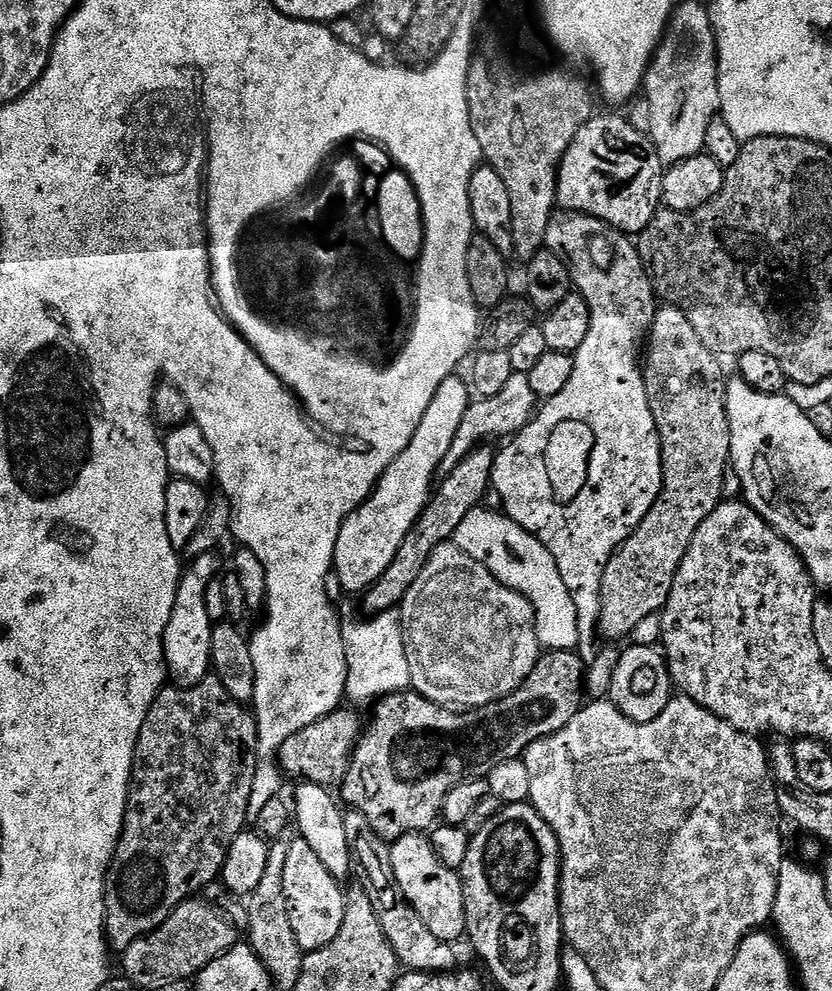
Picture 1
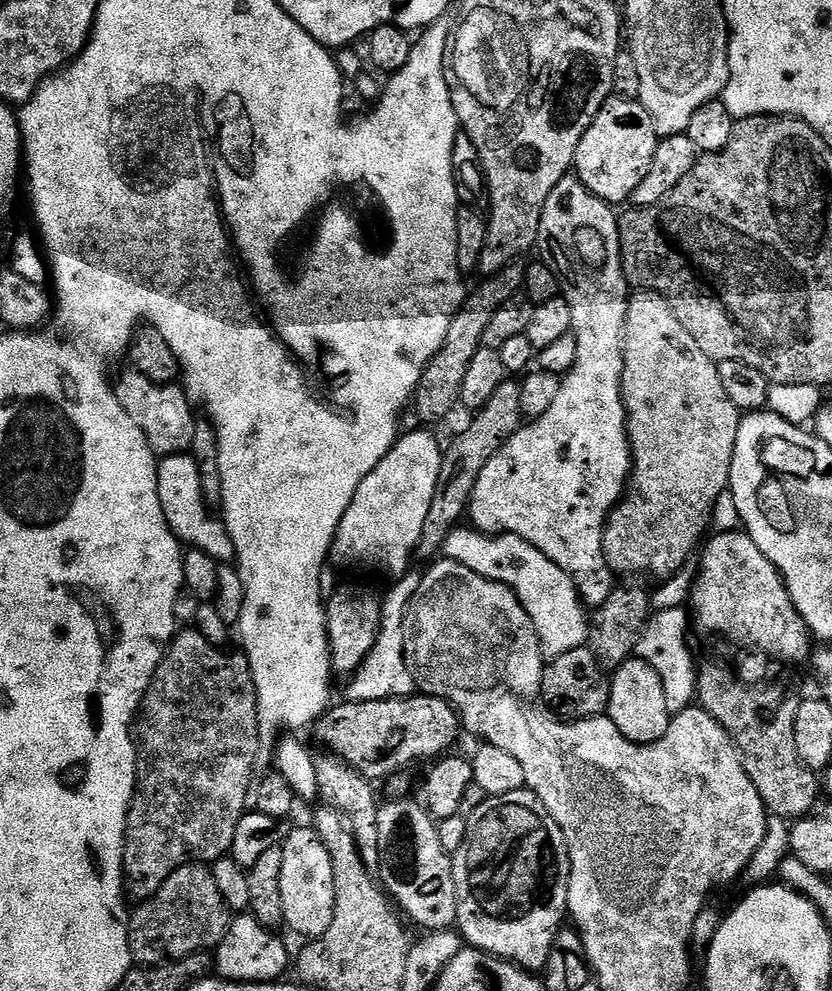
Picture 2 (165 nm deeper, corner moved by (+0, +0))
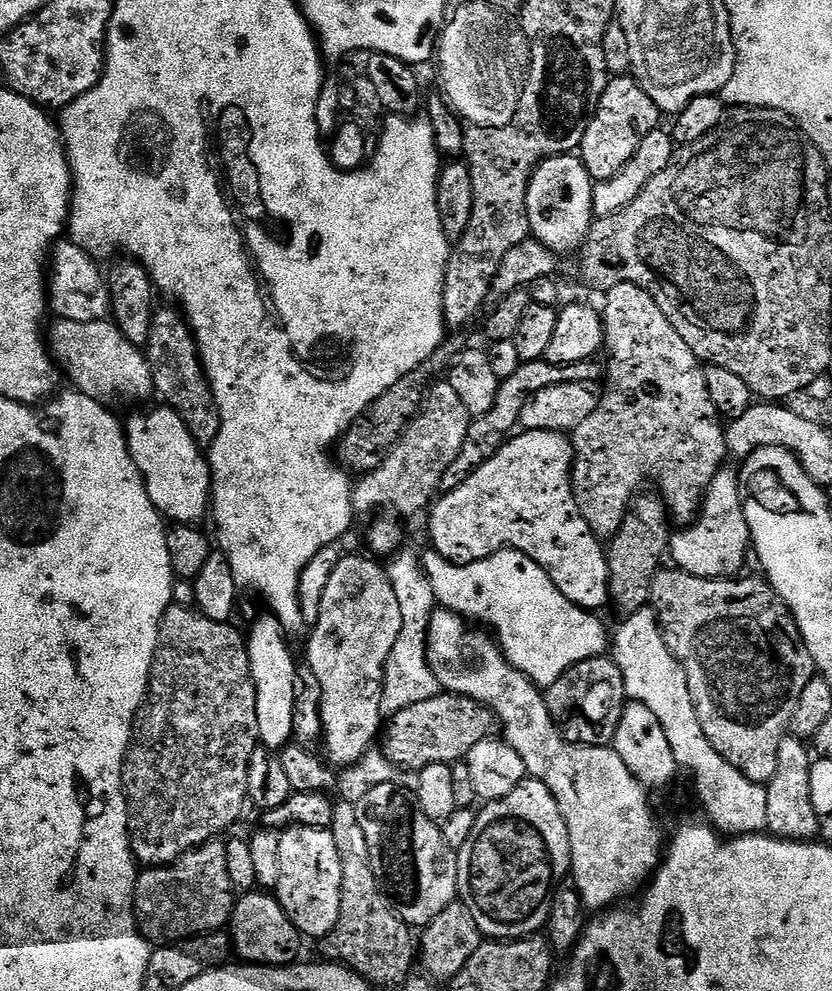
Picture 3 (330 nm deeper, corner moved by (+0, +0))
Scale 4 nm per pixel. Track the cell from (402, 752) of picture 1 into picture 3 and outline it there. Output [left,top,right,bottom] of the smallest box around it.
[546,656,626,748]

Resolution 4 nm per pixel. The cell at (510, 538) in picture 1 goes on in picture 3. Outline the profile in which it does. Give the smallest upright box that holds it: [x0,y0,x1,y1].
[422,547,610,690]

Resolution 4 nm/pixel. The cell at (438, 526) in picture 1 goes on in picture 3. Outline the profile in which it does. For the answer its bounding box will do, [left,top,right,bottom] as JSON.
[440,359,601,492]

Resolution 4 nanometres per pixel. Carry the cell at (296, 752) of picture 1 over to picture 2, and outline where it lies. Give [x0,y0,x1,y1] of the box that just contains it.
[314,694,462,782]

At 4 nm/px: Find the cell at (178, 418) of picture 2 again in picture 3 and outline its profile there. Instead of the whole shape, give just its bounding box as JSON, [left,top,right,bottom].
[48,319,156,398]

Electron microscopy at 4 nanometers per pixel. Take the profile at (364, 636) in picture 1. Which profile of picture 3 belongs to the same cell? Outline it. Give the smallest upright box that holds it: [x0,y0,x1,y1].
[380,547,442,714]

